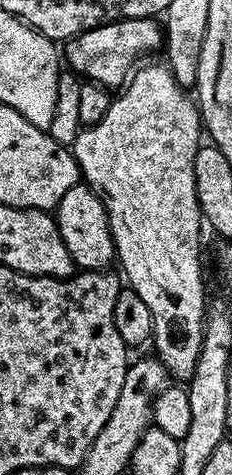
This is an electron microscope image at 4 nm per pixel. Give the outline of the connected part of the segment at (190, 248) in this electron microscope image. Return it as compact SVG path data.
M163 63L147 64L137 67L127 83L115 93L110 110L106 110L102 122L81 127L80 132L76 135L76 141L70 145L70 151L76 157L76 163L79 164L83 179L88 187L100 195L100 200L108 211L108 221L116 247L116 260L118 265L120 264L121 269L119 268L119 271L122 273L127 287L134 289L138 298L142 298L142 302L146 302L146 307L150 309L150 314L154 318L151 343L156 344L155 355L163 362L169 377L176 379L177 376L181 380L180 382L187 382L191 380L194 374L194 366L198 366L198 354L202 350L204 317L206 315L204 272L200 269L200 224L202 228L202 217L198 206L198 194L194 186L194 158L202 147L202 121L197 101L174 79L170 69Z

